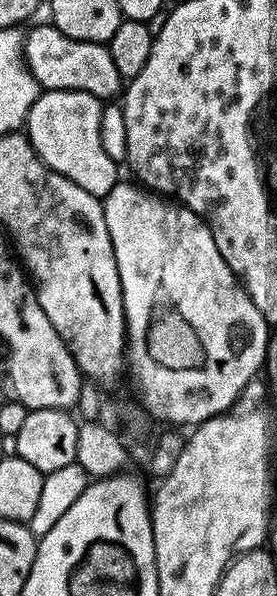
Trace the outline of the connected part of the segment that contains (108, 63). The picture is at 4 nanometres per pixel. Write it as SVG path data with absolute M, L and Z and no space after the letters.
M52 23L35 26L30 33L24 34L24 39L25 66L42 90L87 91L87 95L95 95L102 103L116 98L113 96L122 92L123 79L111 59L108 44L71 39L63 35L63 31L59 31Z

